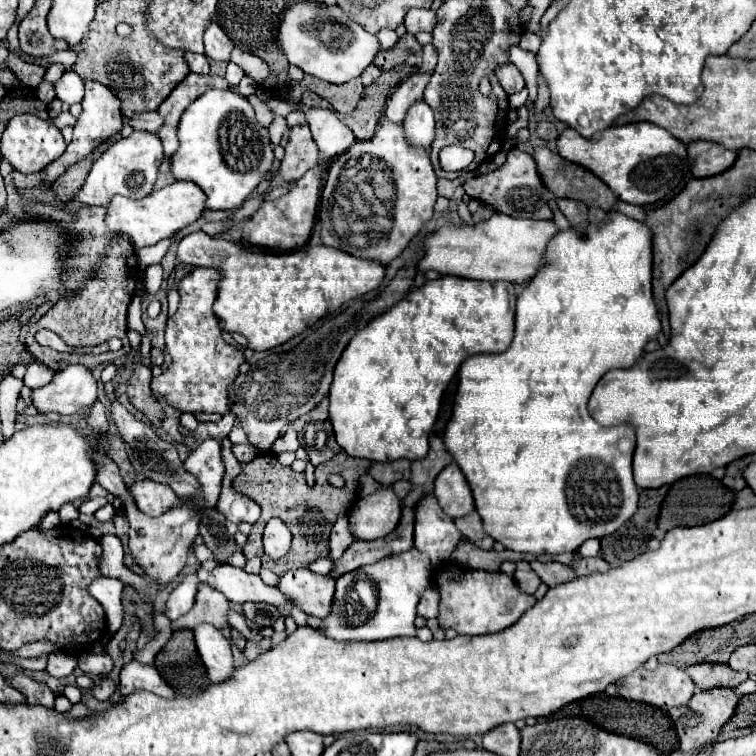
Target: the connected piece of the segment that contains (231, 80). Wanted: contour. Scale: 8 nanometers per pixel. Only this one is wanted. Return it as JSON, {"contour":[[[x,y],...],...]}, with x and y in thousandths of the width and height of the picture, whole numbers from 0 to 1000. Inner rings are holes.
{"contour":[[[303,82],[299,91],[298,104],[302,110],[311,115],[316,111],[319,104],[324,101],[321,93],[310,82]]]}

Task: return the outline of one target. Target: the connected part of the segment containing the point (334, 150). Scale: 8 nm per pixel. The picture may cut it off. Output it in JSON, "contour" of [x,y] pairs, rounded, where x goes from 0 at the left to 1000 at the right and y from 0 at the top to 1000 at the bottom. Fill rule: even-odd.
{"contour":[[[409,143],[409,146],[401,146],[401,151],[406,156],[414,185],[427,212],[438,212],[454,204],[462,193],[472,188],[467,175],[443,153],[440,146]]]}

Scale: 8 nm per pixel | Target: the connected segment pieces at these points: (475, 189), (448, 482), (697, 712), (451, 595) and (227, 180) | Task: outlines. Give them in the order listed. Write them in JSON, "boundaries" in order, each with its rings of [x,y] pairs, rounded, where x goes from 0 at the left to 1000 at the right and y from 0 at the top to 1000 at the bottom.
{"boundaries":[[[[684,196],[673,198],[673,206],[671,206],[671,214],[644,230],[644,233],[631,233],[631,235],[623,235],[612,243],[615,254],[639,267],[639,270],[649,270],[657,280],[663,283],[671,283],[671,286],[679,286],[679,288],[702,288],[702,291],[729,291],[731,288],[731,272],[739,275],[747,288],[758,296],[758,299],[766,299],[766,296],[776,296],[776,272],[766,265],[750,265],[750,262],[734,262],[724,249],[721,243],[716,241],[716,233],[710,228],[710,217],[708,212],[697,204],[697,201],[689,201]]],[[[597,611],[581,624],[573,640],[573,653],[583,675],[597,685],[607,685],[628,675],[628,664],[626,664],[620,640],[602,611]]],[[[943,910],[943,913],[922,913],[909,934],[888,937],[885,944],[888,944],[888,952],[890,952],[893,966],[898,971],[901,992],[903,995],[917,995],[917,992],[925,992],[930,987],[935,987],[938,981],[943,981],[948,976],[951,966],[956,963],[956,958],[970,947],[975,929],[978,929],[978,921],[972,918],[972,913]]],[[[589,743],[575,751],[573,770],[578,770],[583,796],[581,796],[581,831],[599,831],[604,839],[636,841],[663,836],[679,828],[694,807],[700,807],[710,794],[702,786],[694,786],[684,778],[681,767],[665,757],[639,757],[639,754],[618,754],[599,751],[594,759],[594,746]]],[[[276,119],[261,130],[239,153],[237,164],[237,198],[226,209],[226,230],[231,238],[253,238],[274,257],[276,278],[313,278],[327,265],[327,259],[353,235],[358,235],[361,220],[361,193],[356,188],[356,175],[337,159],[337,146],[329,132],[308,119]]]]}

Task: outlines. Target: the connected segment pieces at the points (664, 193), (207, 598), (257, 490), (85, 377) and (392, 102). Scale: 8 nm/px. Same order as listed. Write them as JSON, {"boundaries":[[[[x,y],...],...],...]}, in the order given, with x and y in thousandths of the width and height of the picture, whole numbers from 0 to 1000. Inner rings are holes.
{"boundaries":[[[[858,161],[803,169],[784,177],[784,183],[771,183],[763,172],[747,169],[737,185],[737,198],[742,209],[782,225],[813,254],[819,265],[832,270],[853,272],[880,267],[906,249],[911,235],[917,235],[909,214],[909,193],[896,188],[896,183],[890,183],[880,169]]],[[[263,772],[258,802],[253,804],[250,812],[231,820],[226,825],[226,831],[229,833],[255,832],[263,825],[269,825],[269,820],[274,825],[282,825],[284,831],[295,831],[300,825],[300,807],[303,807],[303,794],[298,791],[298,786],[292,786],[290,780],[284,780],[274,772]]],[[[361,598],[343,601],[337,608],[332,608],[327,614],[319,614],[319,627],[308,635],[308,646],[316,653],[337,661],[345,669],[345,675],[348,675],[345,677],[345,685],[335,693],[335,698],[329,704],[327,720],[321,722],[324,738],[343,735],[351,751],[361,754],[364,759],[377,759],[380,754],[401,751],[409,743],[414,743],[414,741],[427,738],[427,735],[435,733],[435,706],[438,706],[438,698],[440,698],[446,683],[454,680],[454,677],[459,677],[459,672],[472,661],[475,632],[491,616],[488,608],[467,606],[467,603],[456,601],[456,598],[448,598],[443,606],[446,606],[446,614],[448,614],[446,616],[446,624],[451,624],[451,630],[456,632],[456,643],[451,648],[448,646],[438,646],[433,638],[419,640],[414,646],[406,643],[403,640],[403,630],[396,627],[396,624],[388,624],[380,616],[372,616],[366,611],[366,603]],[[361,683],[372,685],[380,693],[380,698],[385,701],[385,706],[388,706],[385,728],[374,738],[369,738],[369,741],[361,741],[358,735],[353,735],[348,730],[348,720],[345,720],[348,698],[351,698],[353,688],[361,685]]],[[[97,481],[73,492],[70,503],[41,519],[41,532],[49,545],[99,548],[104,540],[123,537],[128,526],[128,508],[112,484]]],[[[554,95],[541,101],[515,130],[515,135],[509,140],[509,161],[533,164],[533,156],[536,156],[538,146],[544,143],[544,138],[554,135],[560,130],[560,119],[562,119],[567,103],[570,103],[567,98],[554,98]]]]}

